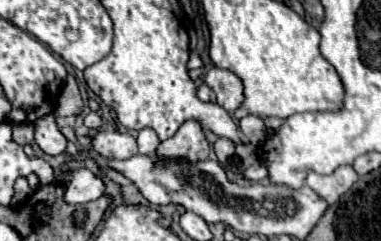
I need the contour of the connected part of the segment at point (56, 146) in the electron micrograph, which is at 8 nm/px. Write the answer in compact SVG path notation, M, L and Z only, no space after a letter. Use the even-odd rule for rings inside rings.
M46 115L42 119L38 119L34 123L36 127L36 144L46 155L62 155L66 151L66 137L60 133L60 129L56 127L56 121L54 121L54 115Z

